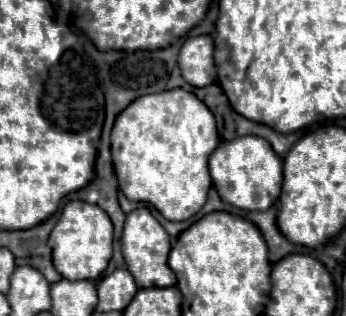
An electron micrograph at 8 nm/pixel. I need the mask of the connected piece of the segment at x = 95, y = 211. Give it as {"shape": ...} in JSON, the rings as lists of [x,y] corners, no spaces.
{"shape":[[[82,200],[68,202],[48,240],[54,268],[66,280],[98,280],[112,258],[112,232],[112,222],[100,206]]]}

